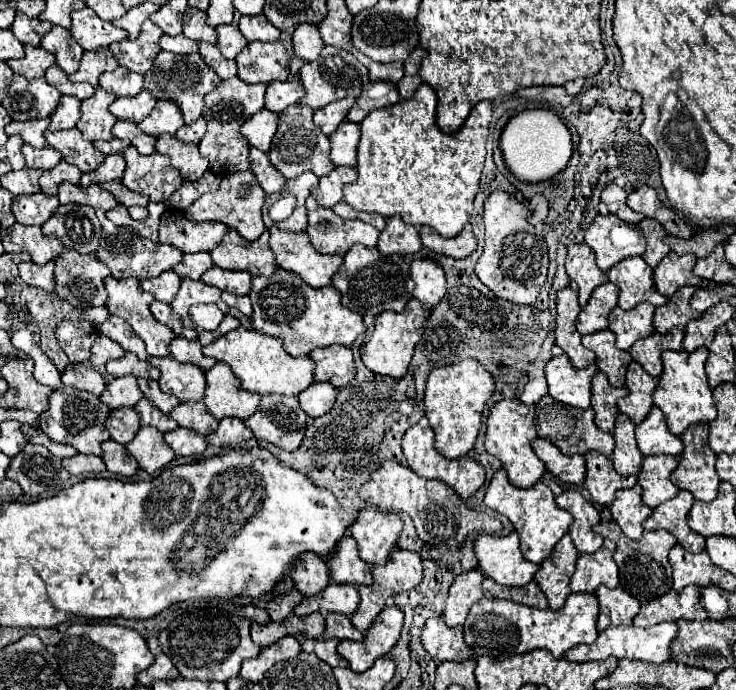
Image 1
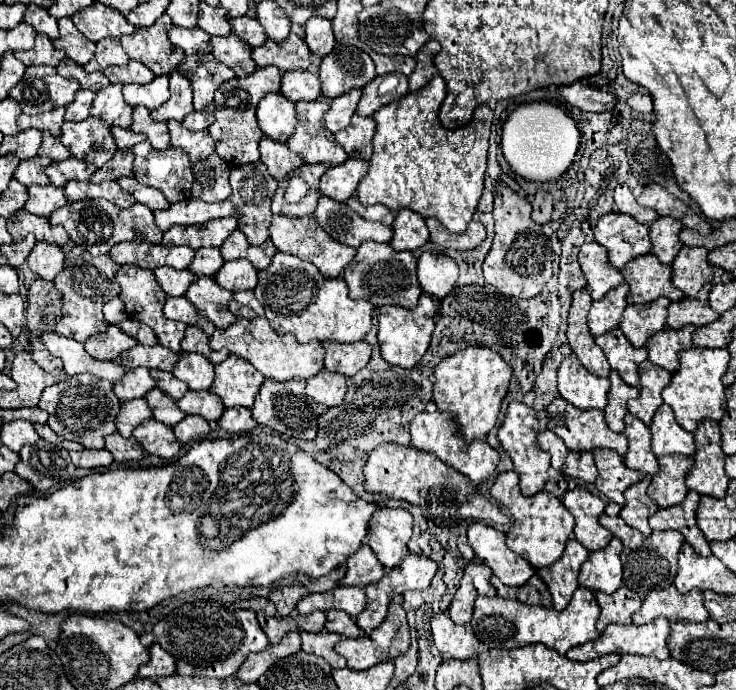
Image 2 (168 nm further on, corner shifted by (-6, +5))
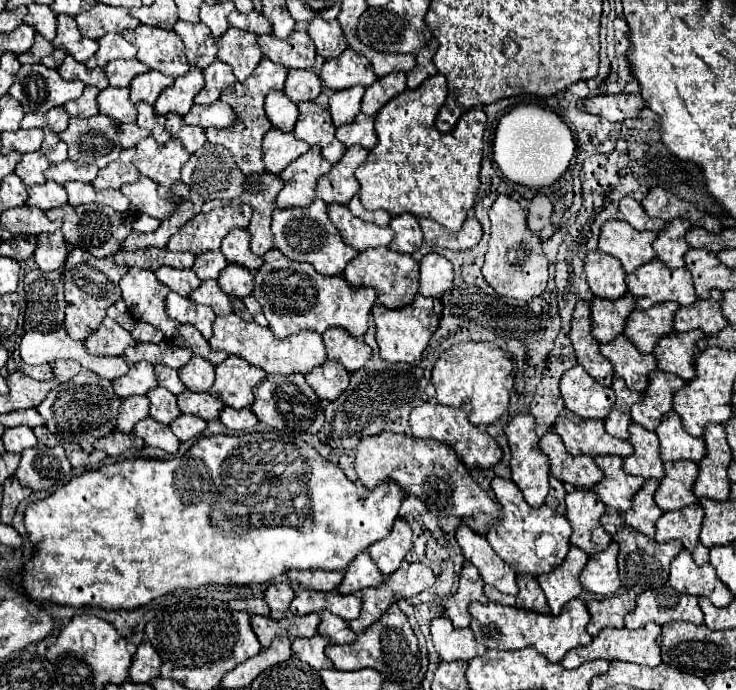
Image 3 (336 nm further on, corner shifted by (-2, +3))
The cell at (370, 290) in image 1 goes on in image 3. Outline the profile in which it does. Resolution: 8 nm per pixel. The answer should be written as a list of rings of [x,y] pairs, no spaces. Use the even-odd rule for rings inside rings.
[[[383,246],[383,248],[369,248],[367,252],[359,252],[357,258],[353,258],[347,268],[343,270],[343,278],[359,288],[359,286],[369,286],[377,292],[379,302],[385,308],[403,308],[409,302],[413,302],[415,294],[417,294],[417,284],[419,284],[419,264],[409,256],[409,254],[399,254],[393,252],[391,248]]]

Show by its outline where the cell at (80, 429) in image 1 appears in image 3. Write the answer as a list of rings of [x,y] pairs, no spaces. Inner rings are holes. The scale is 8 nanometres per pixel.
[[[81,370],[75,378],[69,382],[59,384],[53,388],[47,398],[37,406],[39,414],[45,418],[45,426],[53,436],[57,436],[61,442],[77,444],[85,452],[93,450],[93,442],[111,434],[115,430],[115,418],[117,408],[121,404],[121,398],[113,392],[113,386],[109,380],[97,376],[91,370]]]

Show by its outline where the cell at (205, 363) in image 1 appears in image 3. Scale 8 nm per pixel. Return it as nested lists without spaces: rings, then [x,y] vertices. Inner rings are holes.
[[[181,324],[177,328],[177,332],[173,336],[173,342],[179,348],[191,348],[193,354],[203,356],[211,364],[219,364],[219,362],[223,362],[229,356],[227,352],[215,352],[215,350],[211,350],[209,344],[207,344],[207,340],[199,334],[199,330],[195,326],[189,326],[189,324]]]

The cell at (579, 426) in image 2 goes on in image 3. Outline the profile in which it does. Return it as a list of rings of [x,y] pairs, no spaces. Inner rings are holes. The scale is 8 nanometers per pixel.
[[[563,410],[563,414],[559,414],[559,420],[555,420],[553,432],[557,432],[563,438],[567,452],[573,456],[617,454],[625,458],[633,452],[633,446],[627,440],[619,440],[605,432],[603,420],[579,418],[571,410]]]

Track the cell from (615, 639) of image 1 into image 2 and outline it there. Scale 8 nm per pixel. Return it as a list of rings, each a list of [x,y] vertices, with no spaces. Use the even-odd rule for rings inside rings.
[[[659,618],[659,620],[653,620],[645,626],[635,626],[635,624],[629,624],[629,626],[621,626],[621,624],[609,624],[603,634],[595,640],[595,642],[587,642],[583,646],[575,646],[567,652],[567,658],[569,660],[575,660],[575,662],[587,662],[587,660],[595,660],[599,656],[605,656],[605,654],[639,654],[639,656],[655,656],[659,660],[665,660],[669,658],[669,648],[667,648],[667,636],[669,636],[669,622]]]

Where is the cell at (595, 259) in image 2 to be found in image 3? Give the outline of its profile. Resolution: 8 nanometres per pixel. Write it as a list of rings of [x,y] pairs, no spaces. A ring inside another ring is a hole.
[[[593,250],[591,254],[587,254],[585,274],[589,288],[597,298],[617,300],[627,292],[627,284],[625,284],[627,274],[621,268],[619,260],[601,250]]]

